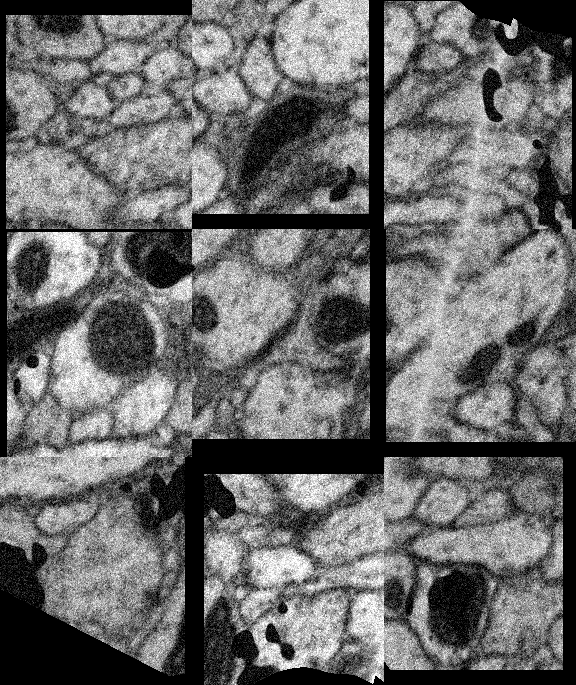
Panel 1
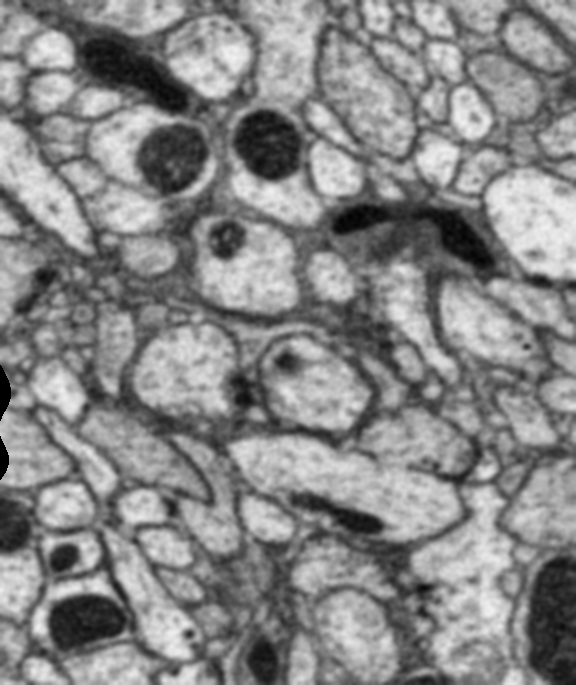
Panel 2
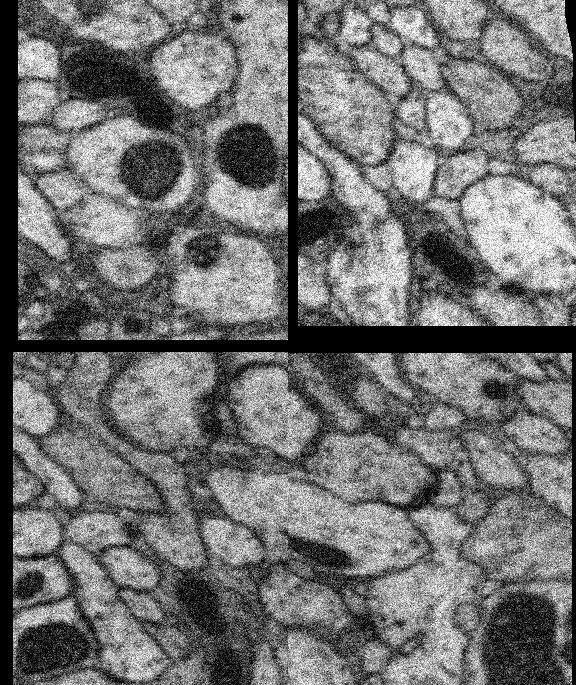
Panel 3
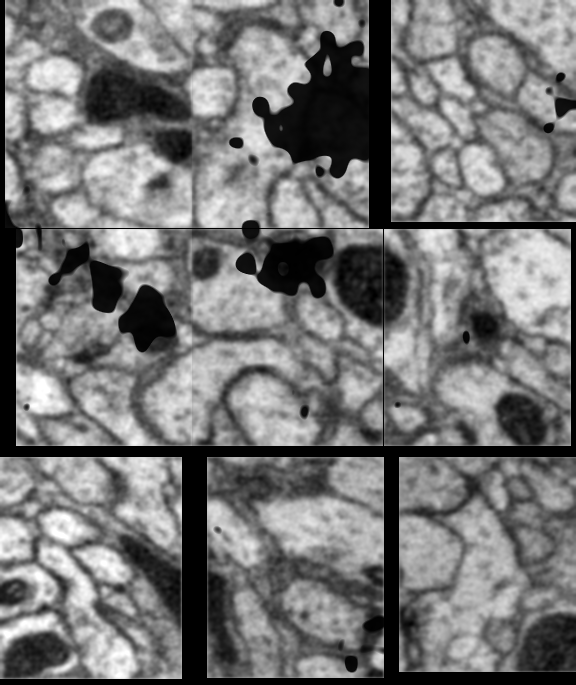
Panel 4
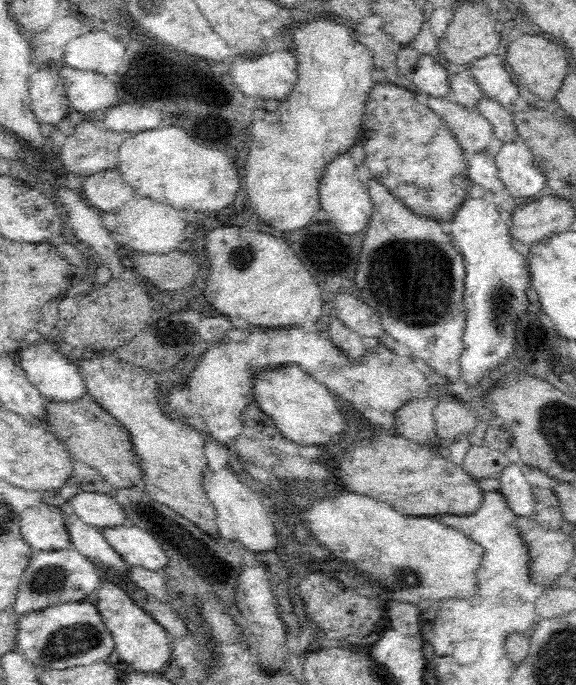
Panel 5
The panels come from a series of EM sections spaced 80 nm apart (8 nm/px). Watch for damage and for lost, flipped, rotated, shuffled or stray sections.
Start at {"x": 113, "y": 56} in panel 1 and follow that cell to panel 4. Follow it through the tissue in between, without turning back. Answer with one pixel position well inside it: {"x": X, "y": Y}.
{"x": 454, "y": 80}

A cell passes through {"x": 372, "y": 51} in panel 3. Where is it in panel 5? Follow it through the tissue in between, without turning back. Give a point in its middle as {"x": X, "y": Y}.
{"x": 474, "y": 133}

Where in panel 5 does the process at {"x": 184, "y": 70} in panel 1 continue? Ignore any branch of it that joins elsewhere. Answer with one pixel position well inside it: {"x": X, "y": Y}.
{"x": 501, "y": 117}

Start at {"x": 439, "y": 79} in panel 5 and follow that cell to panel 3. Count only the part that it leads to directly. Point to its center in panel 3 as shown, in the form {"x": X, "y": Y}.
{"x": 355, "y": 26}

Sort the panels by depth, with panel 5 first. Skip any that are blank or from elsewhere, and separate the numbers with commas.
5, 4, 3, 2, 1

